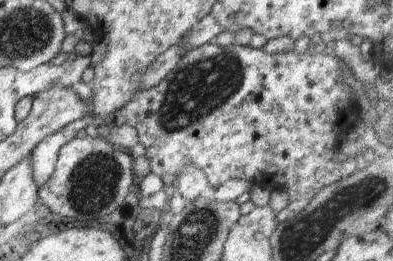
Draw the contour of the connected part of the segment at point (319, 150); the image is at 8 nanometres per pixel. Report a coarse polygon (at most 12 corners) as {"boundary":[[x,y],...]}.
{"boundary":[[194,47],[106,119],[151,172],[282,186],[278,224],[343,178],[360,119],[332,55]]}

